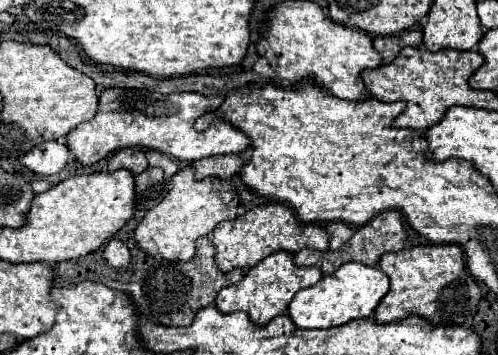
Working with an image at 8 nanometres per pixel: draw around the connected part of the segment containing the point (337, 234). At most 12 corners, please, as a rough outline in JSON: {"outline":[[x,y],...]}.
{"outline":[[328,223],[330,249],[346,243],[354,229],[346,223]]}

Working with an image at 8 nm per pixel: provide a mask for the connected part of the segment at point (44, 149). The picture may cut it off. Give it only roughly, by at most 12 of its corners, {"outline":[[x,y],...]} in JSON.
{"outline":[[46,141],[26,153],[24,165],[38,175],[64,169],[70,151]]}

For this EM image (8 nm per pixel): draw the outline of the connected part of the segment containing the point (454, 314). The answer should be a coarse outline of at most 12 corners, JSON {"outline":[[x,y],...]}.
{"outline":[[416,245],[378,265],[378,323],[464,325],[480,287],[458,245]]}

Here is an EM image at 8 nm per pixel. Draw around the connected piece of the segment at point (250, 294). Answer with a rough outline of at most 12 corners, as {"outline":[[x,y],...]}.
{"outline":[[272,253],[216,297],[222,313],[256,325],[282,315],[292,297],[322,279]]}

